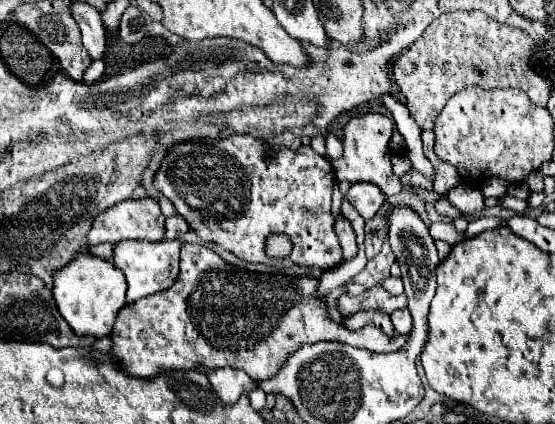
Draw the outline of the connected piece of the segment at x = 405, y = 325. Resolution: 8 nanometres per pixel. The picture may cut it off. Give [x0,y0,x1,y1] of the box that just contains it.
[391,309,411,335]

